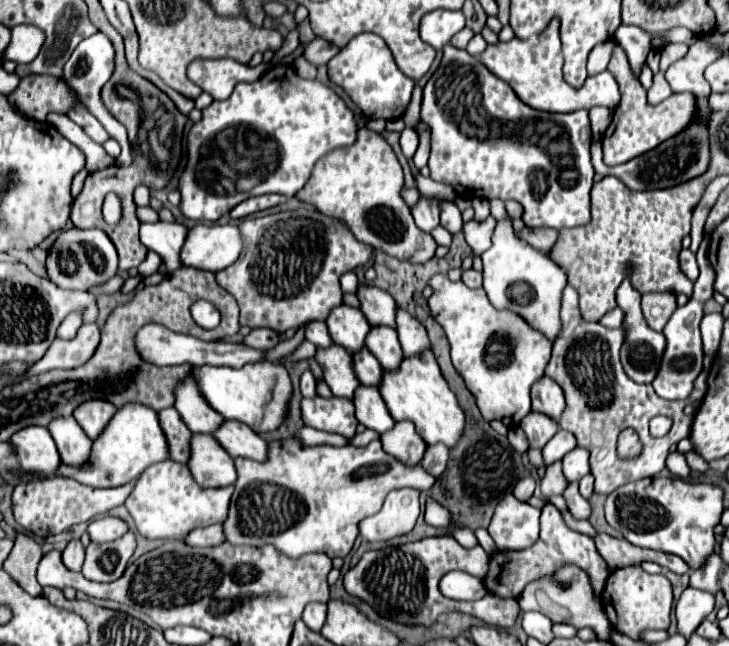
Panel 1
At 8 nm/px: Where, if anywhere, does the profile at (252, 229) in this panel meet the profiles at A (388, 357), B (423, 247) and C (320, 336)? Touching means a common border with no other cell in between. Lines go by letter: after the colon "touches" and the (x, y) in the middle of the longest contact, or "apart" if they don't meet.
A: apart
B: touches (343, 225)
C: touches (313, 319)

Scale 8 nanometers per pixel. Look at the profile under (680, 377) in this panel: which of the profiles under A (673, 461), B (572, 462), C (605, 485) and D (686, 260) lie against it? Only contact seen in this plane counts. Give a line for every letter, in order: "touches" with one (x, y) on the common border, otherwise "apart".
A: apart
B: apart
C: touches (655, 392)
D: touches (697, 267)

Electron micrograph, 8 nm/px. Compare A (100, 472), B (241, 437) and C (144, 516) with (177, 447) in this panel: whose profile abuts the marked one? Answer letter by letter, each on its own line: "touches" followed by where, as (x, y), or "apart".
A: touches (163, 433)
B: apart
C: touches (177, 461)

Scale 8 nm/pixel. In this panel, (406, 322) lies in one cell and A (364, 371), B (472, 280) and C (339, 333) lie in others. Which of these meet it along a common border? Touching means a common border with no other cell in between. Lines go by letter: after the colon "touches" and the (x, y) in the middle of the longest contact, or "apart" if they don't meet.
A: apart
B: apart
C: apart

